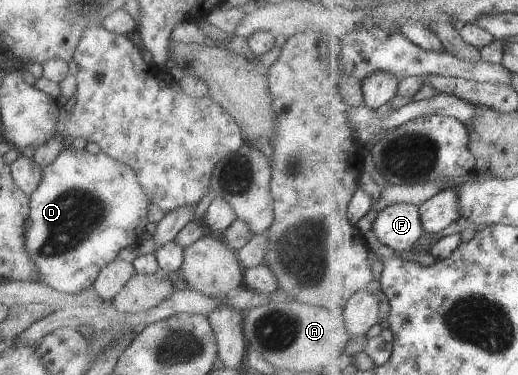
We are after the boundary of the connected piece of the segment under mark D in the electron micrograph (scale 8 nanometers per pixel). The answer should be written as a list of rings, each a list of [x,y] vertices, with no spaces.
[[[64,149],[54,163],[42,168],[42,180],[31,194],[30,214],[24,223],[24,249],[36,267],[40,282],[66,295],[76,295],[94,284],[102,267],[118,258],[122,249],[146,237],[150,202],[136,173],[104,153],[92,155],[86,149]]]

